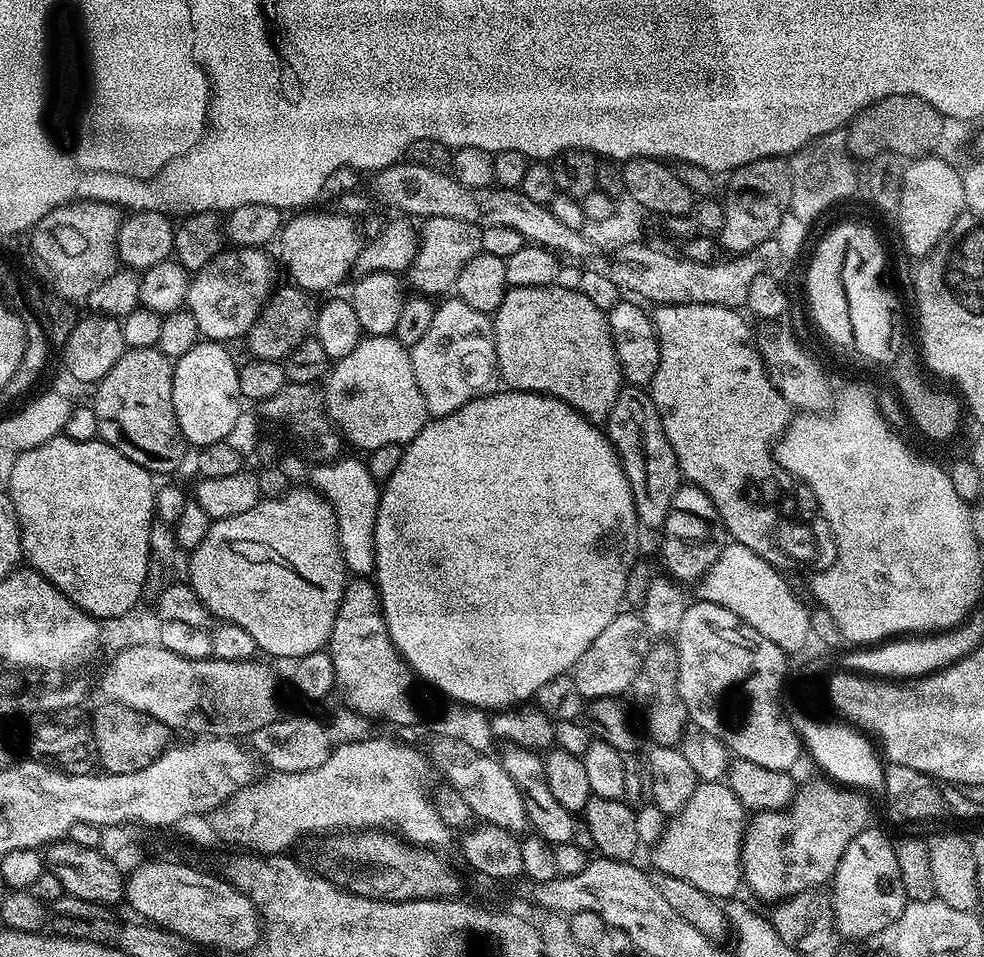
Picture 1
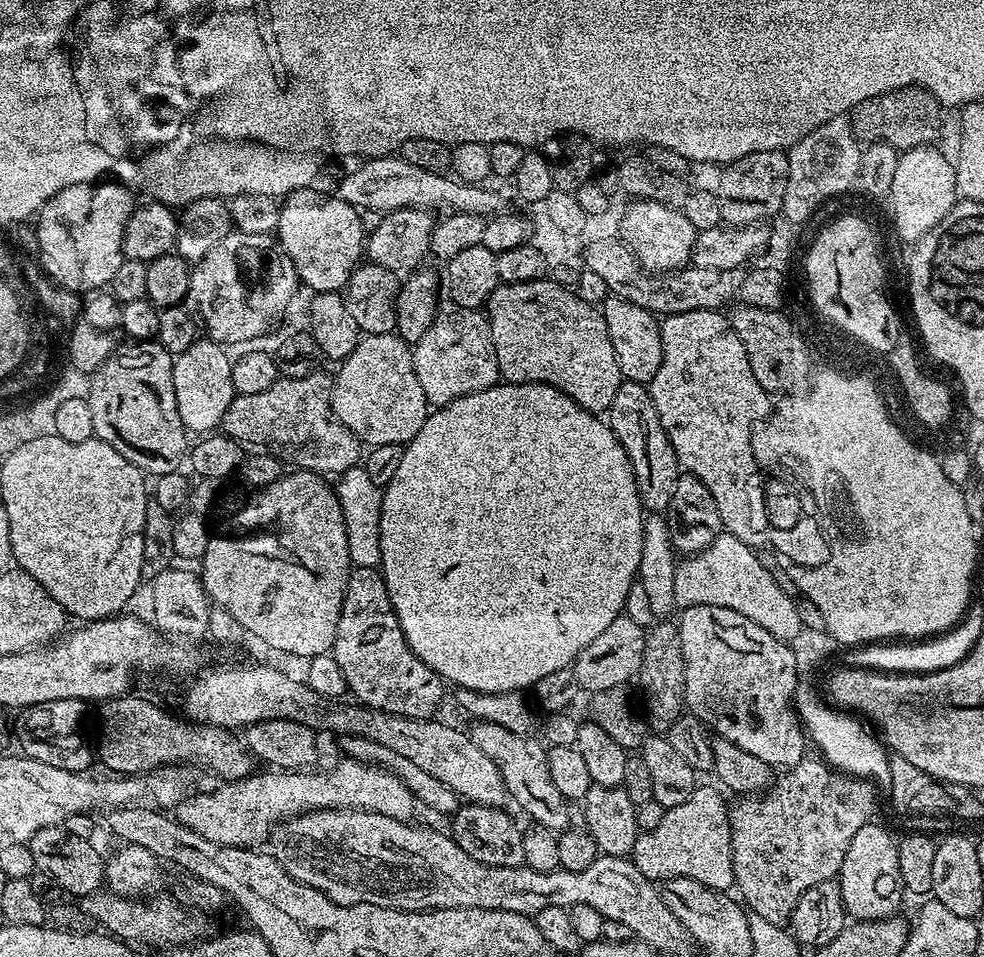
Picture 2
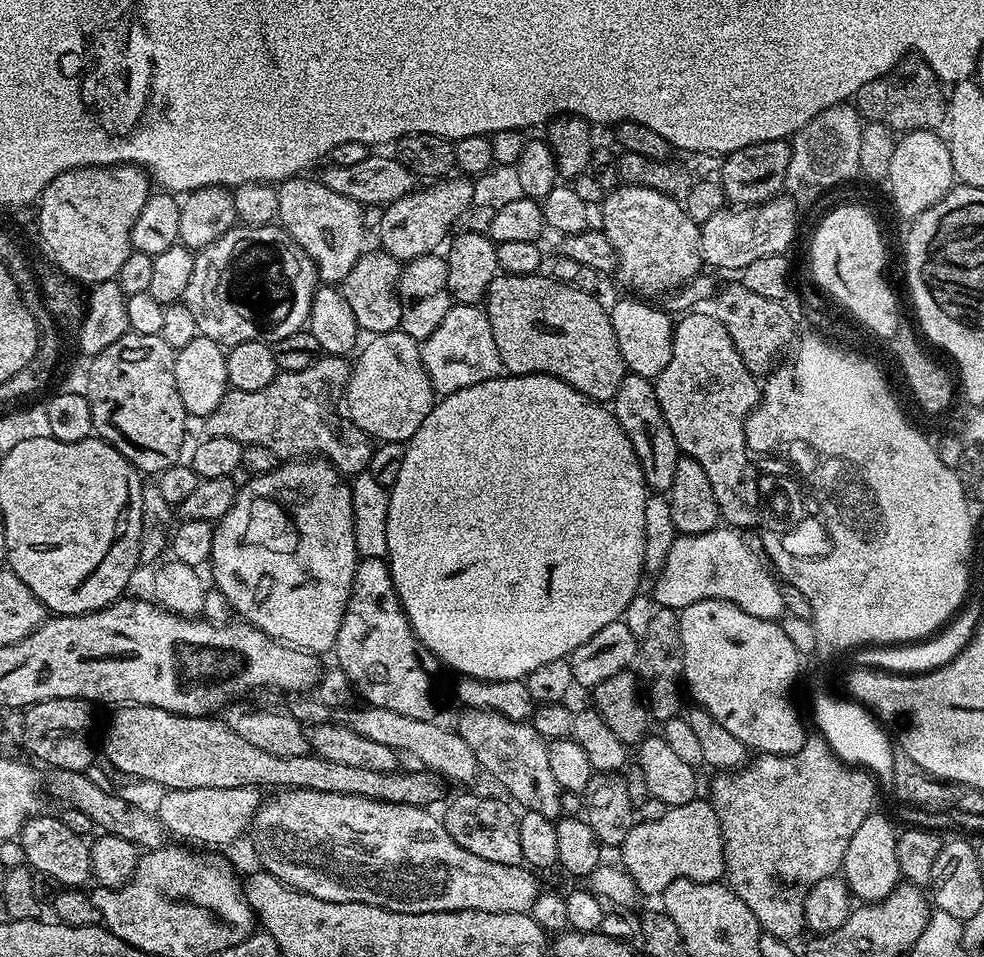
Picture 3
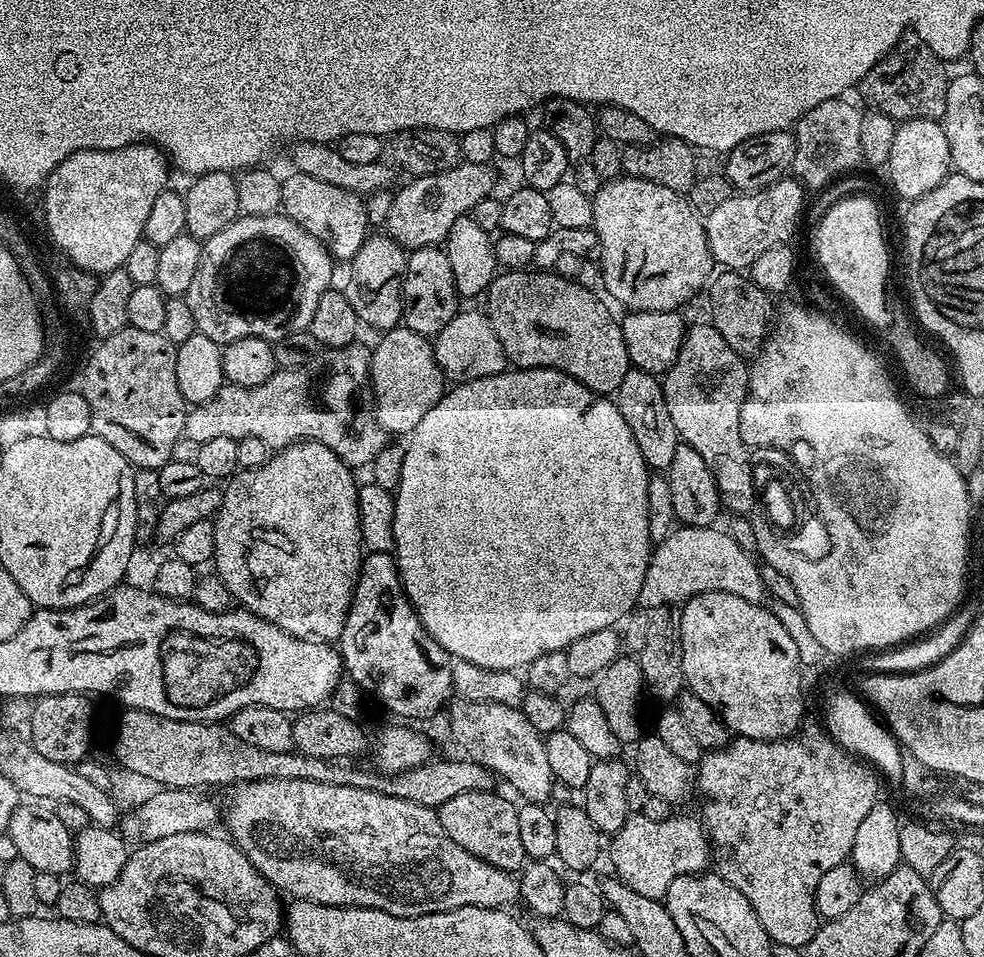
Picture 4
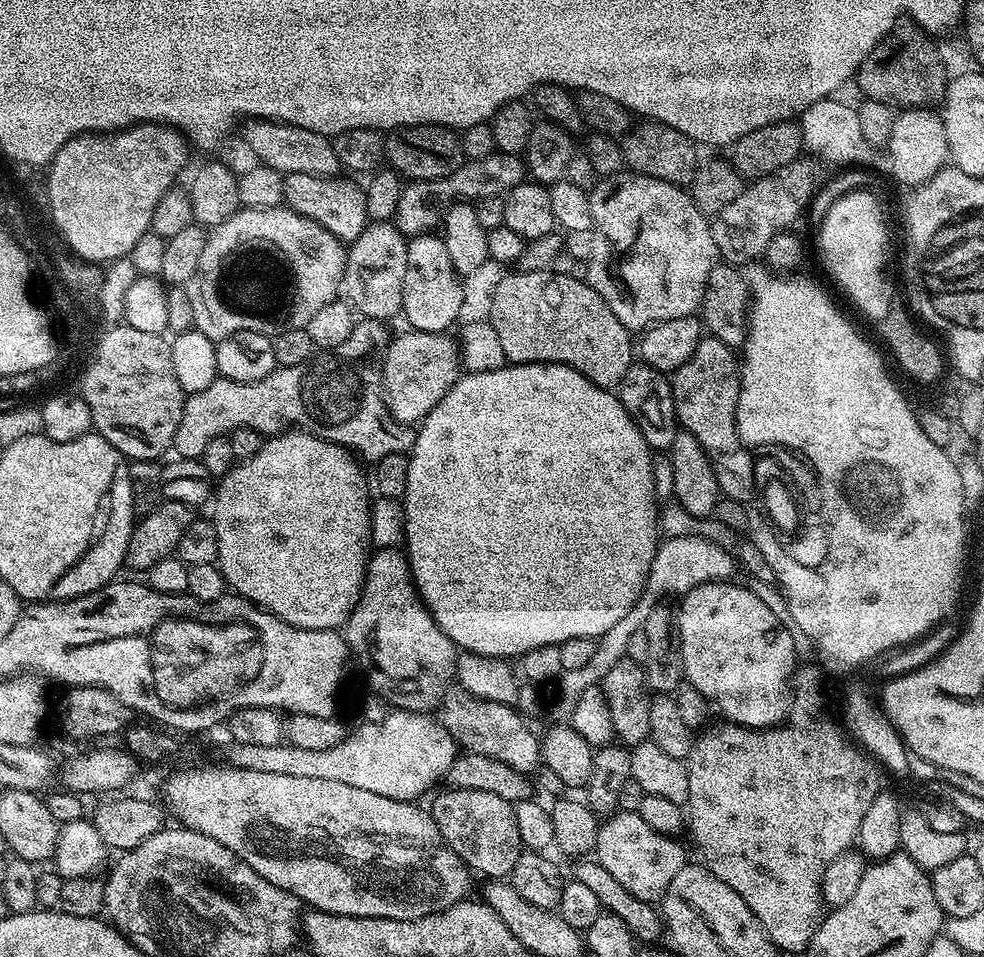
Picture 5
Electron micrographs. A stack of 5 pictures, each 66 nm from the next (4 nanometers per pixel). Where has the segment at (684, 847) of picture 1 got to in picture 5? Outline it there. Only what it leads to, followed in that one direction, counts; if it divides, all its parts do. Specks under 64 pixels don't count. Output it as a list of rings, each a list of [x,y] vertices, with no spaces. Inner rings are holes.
[[[620,810],[601,823],[594,854],[611,877],[622,882],[635,898],[660,902],[670,886],[670,878],[674,878],[674,874],[678,874],[686,863],[684,848],[675,839],[675,835],[652,829],[640,812]]]

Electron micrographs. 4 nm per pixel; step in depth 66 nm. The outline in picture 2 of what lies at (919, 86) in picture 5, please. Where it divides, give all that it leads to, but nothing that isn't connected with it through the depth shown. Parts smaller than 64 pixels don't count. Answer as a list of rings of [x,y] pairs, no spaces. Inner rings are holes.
[[[913,86],[866,98],[866,102],[852,109],[850,119],[853,133],[860,142],[879,142],[903,150],[936,142],[940,136],[940,111],[942,105],[932,92]]]

